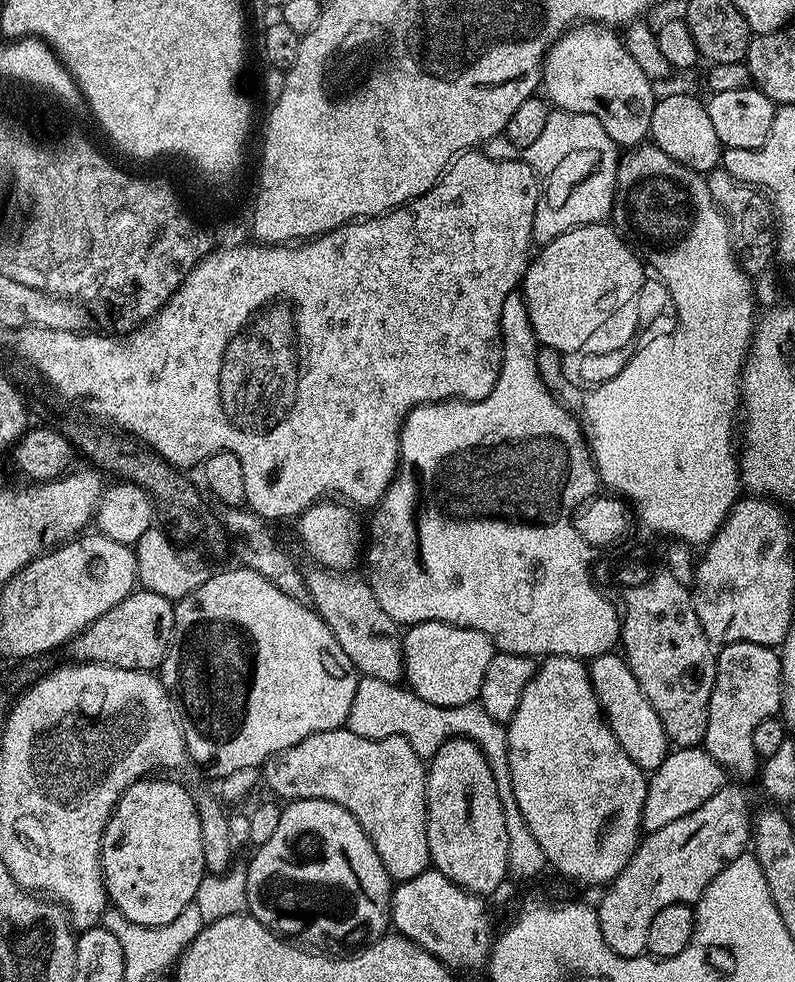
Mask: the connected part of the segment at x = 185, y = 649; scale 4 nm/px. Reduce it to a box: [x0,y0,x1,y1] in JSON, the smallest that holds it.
[158,566,358,778]

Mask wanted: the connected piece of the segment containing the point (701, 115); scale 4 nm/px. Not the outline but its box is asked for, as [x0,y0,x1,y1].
[650,92,722,174]

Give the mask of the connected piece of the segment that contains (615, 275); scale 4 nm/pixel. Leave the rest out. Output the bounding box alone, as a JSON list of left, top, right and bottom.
[522,222,644,346]

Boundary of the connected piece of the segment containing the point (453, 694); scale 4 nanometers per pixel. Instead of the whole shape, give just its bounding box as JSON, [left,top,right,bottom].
[402,620,494,708]

